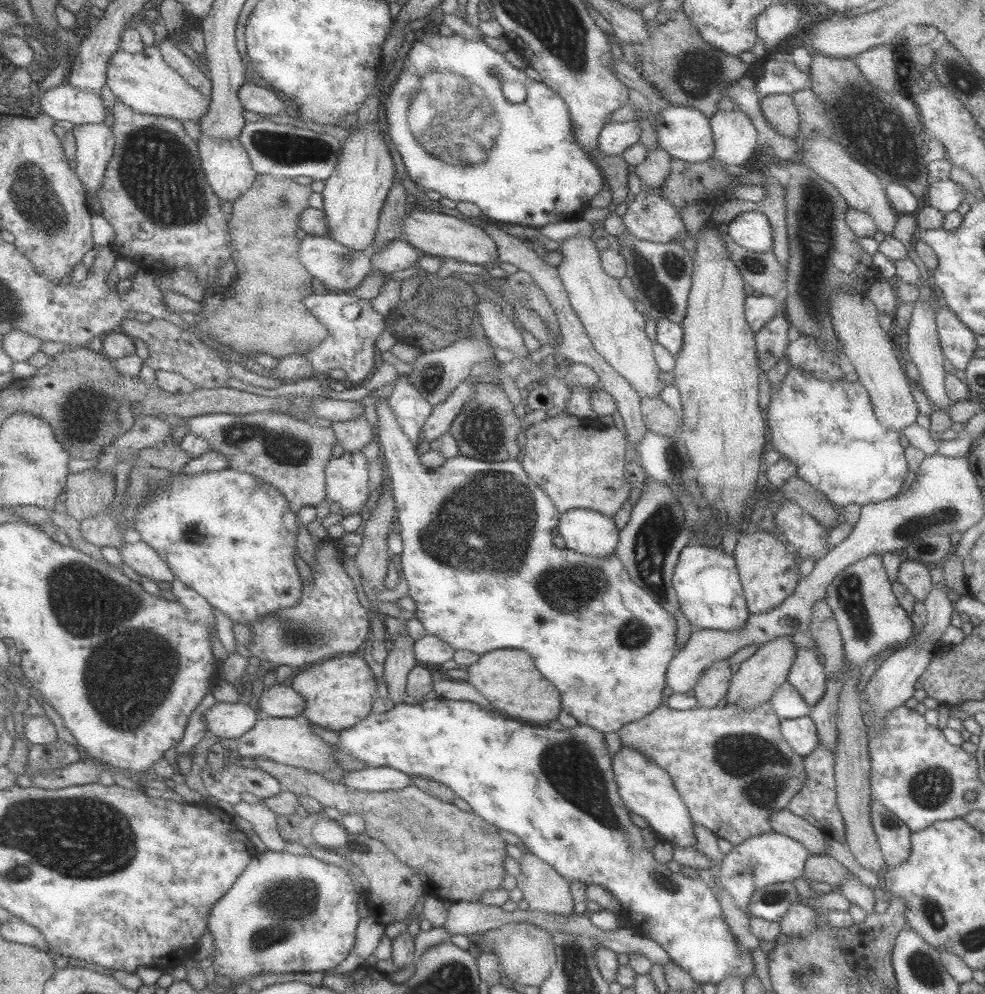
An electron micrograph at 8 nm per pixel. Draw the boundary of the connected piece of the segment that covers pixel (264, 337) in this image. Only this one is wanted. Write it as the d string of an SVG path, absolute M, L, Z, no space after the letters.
M260 175L256 185L251 188L251 191L234 203L234 213L232 214L231 227L232 227L232 248L235 250L234 262L237 264L237 273L232 282L232 286L229 290L224 290L229 296L229 299L225 302L224 306L221 306L220 310L209 310L206 305L203 305L204 316L207 318L202 318L198 329L204 334L210 336L210 338L217 340L225 346L225 348L231 354L243 354L262 352L276 357L278 360L286 358L290 355L304 355L308 351L318 348L320 344L324 342L330 335L331 332L327 325L324 325L322 321L310 311L305 303L307 296L314 294L314 275L308 271L306 265L302 262L299 250L301 249L300 238L296 236L298 230L302 229L302 220L304 212L307 212L310 207L310 196L315 192L315 188L312 185L304 186L304 184L298 184L294 182L292 178L288 177L276 177L272 175Z

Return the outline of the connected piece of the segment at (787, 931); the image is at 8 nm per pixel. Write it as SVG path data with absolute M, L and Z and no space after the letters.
M794 902L788 907L779 923L781 924L781 932L785 935L805 937L817 929L818 921L818 911L801 902Z

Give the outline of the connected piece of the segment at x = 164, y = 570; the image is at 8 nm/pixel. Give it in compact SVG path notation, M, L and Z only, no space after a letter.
M148 542L125 543L120 549L122 560L136 573L147 576L162 586L171 586L177 579L171 564Z

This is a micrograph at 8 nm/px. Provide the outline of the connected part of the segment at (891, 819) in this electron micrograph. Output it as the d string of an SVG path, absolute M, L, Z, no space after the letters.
M871 800L871 823L886 866L903 863L911 853L911 830L881 802Z

